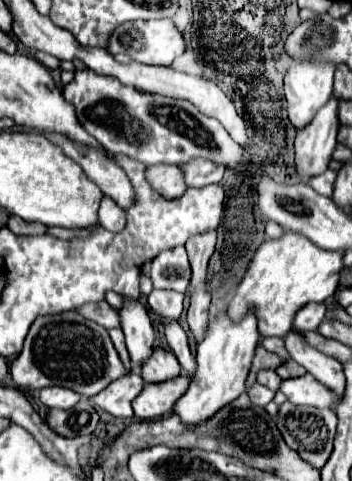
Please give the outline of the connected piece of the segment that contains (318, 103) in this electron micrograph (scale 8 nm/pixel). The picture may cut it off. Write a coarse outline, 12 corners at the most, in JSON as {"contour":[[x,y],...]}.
{"contour":[[294,61],[284,77],[288,119],[304,127],[330,99],[334,63]]}

